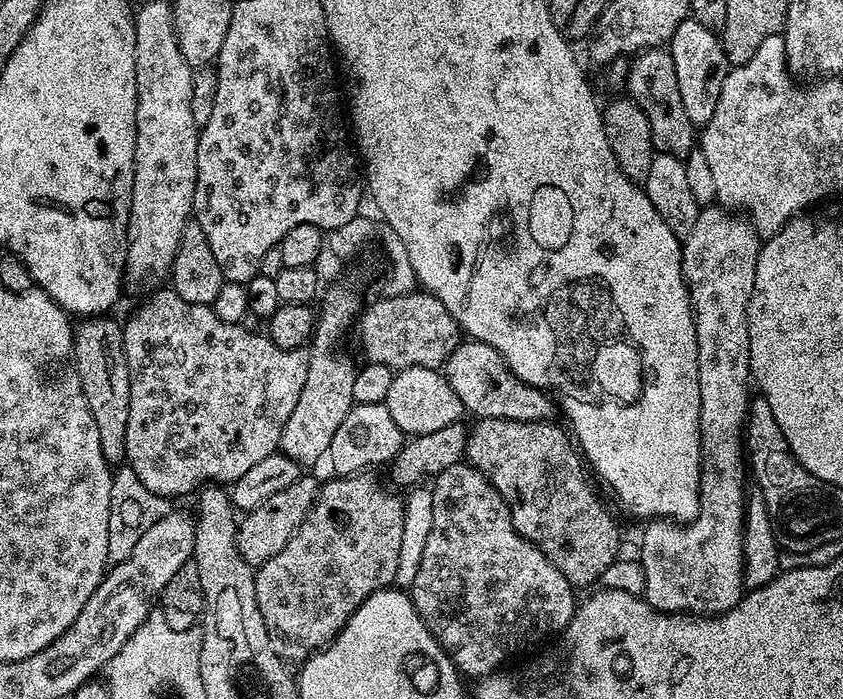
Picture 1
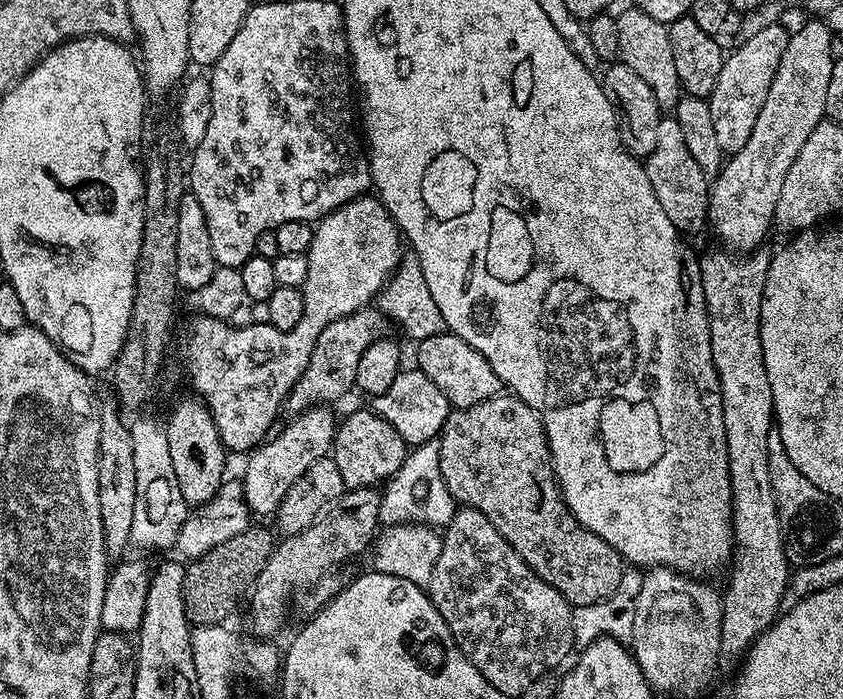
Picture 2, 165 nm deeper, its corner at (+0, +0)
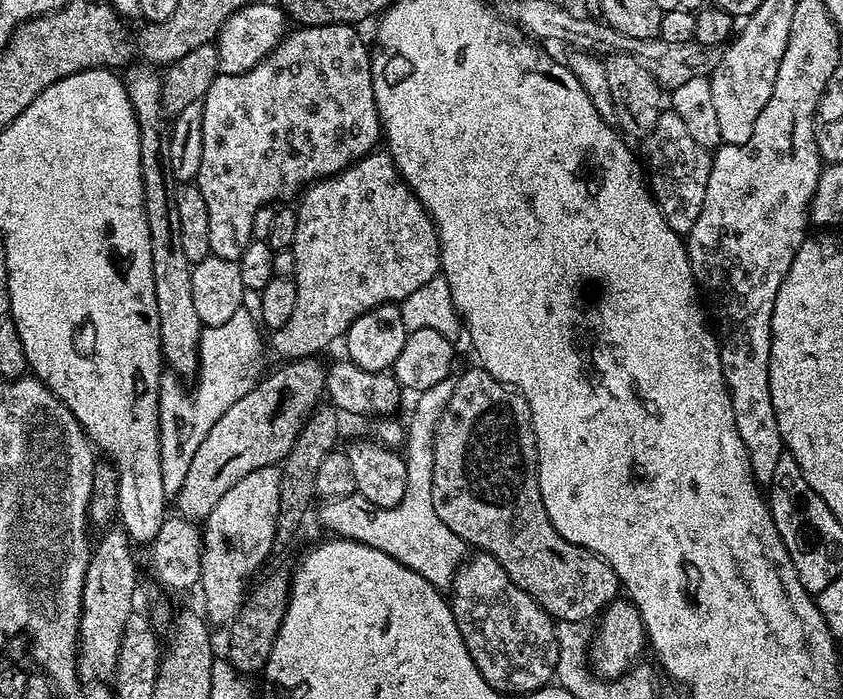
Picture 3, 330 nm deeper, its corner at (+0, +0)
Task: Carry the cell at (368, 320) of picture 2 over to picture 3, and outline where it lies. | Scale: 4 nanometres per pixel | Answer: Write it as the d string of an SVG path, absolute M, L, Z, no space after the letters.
M316 358L294 360L285 363L285 368L270 373L268 377L265 375L211 426L190 459L181 489L174 495L176 508L180 511L177 513L183 519L203 521L210 510L218 506L218 498L222 498L222 494L226 494L234 482L242 482L246 474L254 474L254 470L271 468L283 461L290 446L294 446L294 438L308 421L309 414L325 395L326 368L318 361Z

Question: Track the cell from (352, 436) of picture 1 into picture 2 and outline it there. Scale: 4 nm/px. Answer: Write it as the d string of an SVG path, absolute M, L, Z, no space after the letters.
M373 410L352 412L339 421L330 455L342 474L345 489L374 488L392 479L410 451L398 430Z

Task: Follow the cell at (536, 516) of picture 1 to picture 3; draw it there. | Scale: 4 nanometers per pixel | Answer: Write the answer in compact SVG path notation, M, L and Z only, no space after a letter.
M473 366L473 368L466 369L464 373L459 373L456 376L454 394L450 394L450 402L446 402L446 410L442 414L434 434L434 510L438 514L438 518L442 518L442 522L446 522L446 526L450 526L450 530L454 530L454 534L458 534L458 538L464 540L465 545L472 547L473 544L473 549L492 555L506 570L512 583L518 585L522 590L526 590L526 594L533 596L548 611L548 615L552 617L553 621L578 622L583 620L588 622L591 621L591 616L599 617L604 609L617 599L622 585L614 574L614 570L603 558L595 556L590 550L586 550L574 542L566 542L566 538L562 538L562 534L558 534L558 530L554 530L554 522L550 522L550 514L546 514L546 506L542 506L542 494L536 477L536 439L529 427L531 422L530 406L521 398L519 392L495 380L485 368Z

